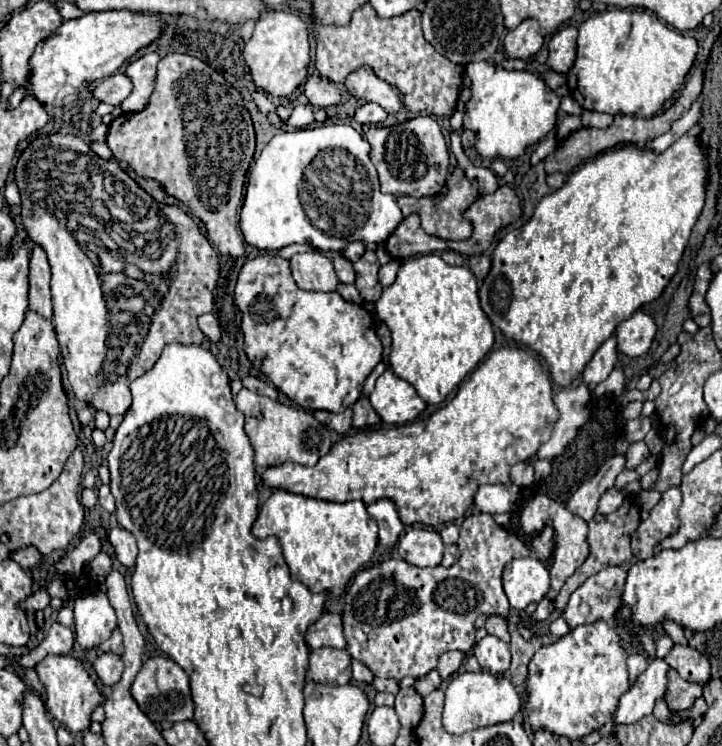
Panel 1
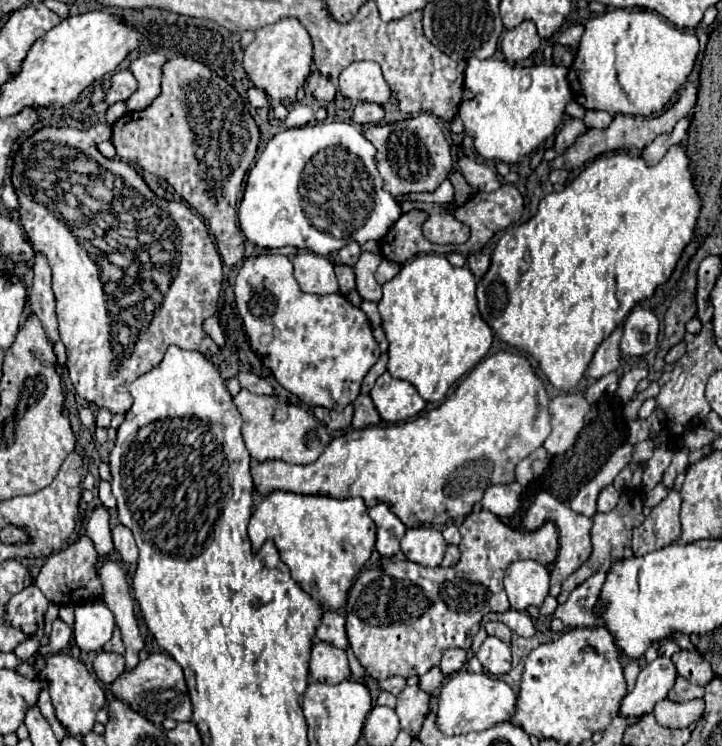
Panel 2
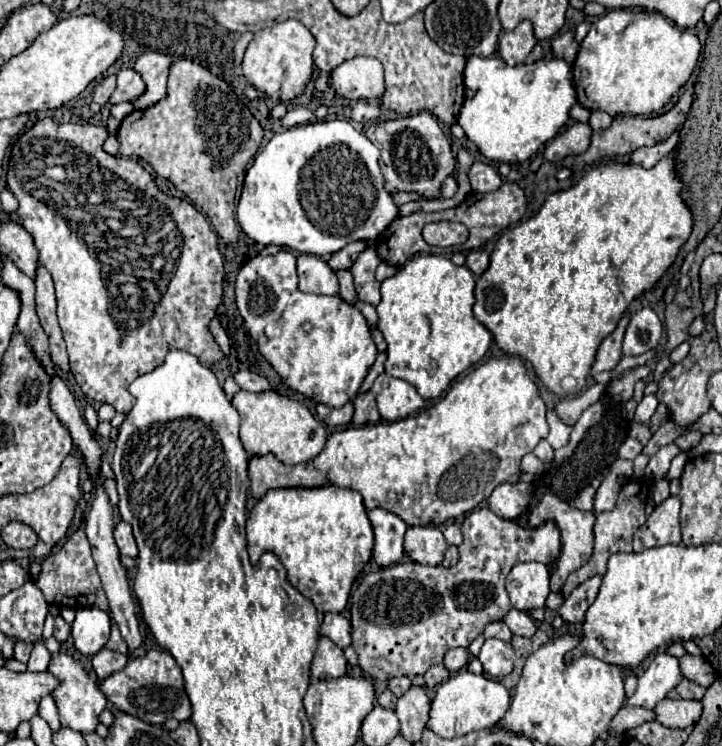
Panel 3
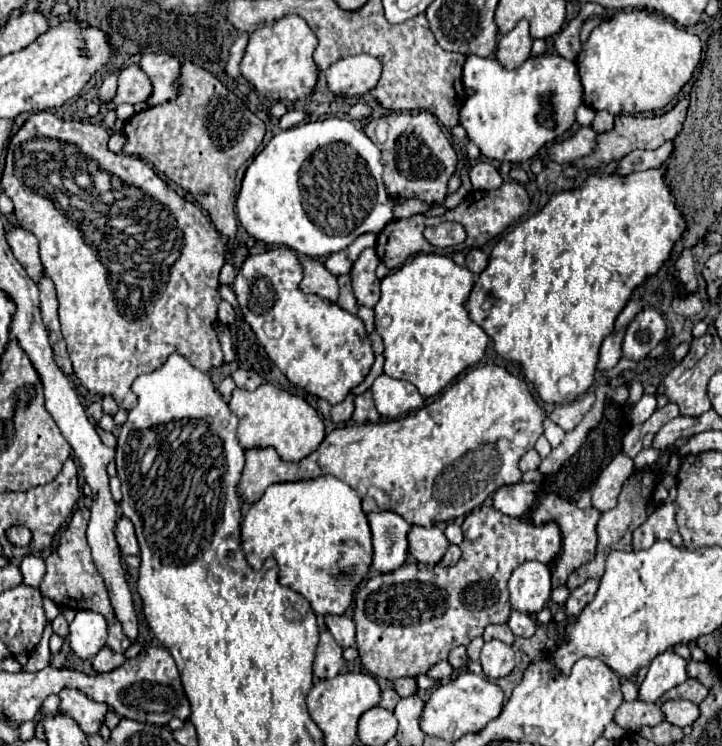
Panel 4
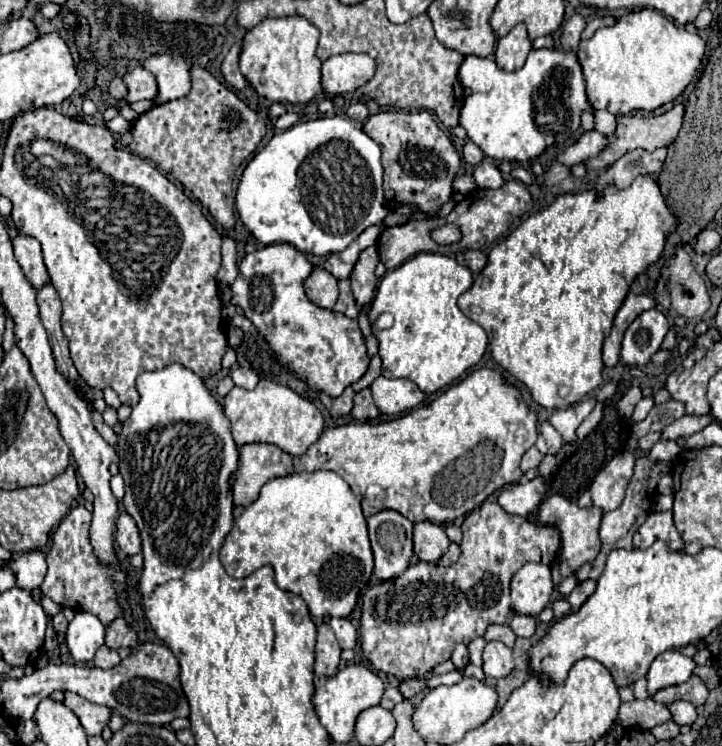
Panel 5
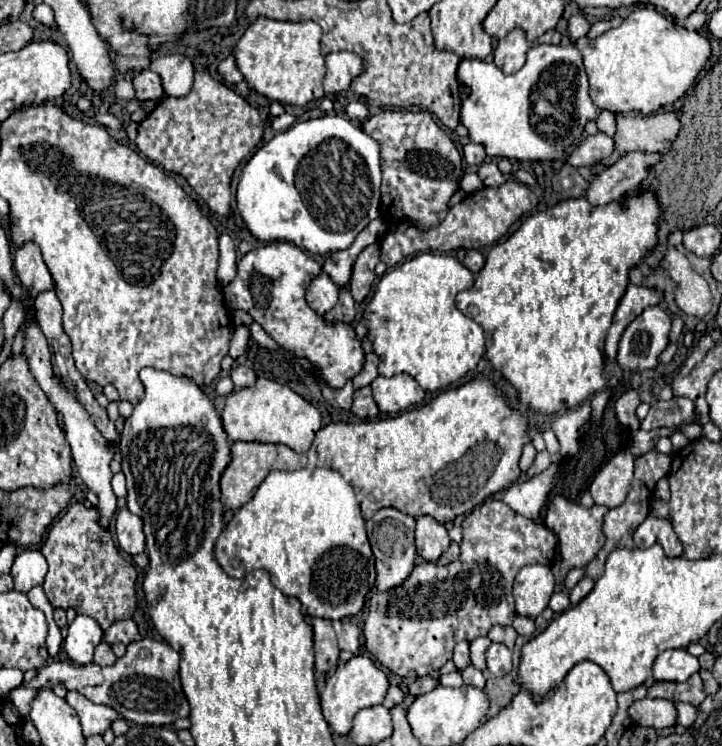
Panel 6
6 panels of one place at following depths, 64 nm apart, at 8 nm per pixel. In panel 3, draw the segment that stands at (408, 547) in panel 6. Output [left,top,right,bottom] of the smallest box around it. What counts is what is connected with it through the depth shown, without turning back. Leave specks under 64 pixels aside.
[368,508,406,568]

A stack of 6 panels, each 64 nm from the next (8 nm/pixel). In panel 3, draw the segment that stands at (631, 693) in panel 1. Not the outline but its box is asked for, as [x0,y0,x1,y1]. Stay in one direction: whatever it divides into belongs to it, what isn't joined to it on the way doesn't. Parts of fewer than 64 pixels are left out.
[626,652,682,708]

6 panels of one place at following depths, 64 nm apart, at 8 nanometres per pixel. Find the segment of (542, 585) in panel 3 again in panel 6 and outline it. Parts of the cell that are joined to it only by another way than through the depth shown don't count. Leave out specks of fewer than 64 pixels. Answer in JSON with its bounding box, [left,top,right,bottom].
[514,564,554,618]

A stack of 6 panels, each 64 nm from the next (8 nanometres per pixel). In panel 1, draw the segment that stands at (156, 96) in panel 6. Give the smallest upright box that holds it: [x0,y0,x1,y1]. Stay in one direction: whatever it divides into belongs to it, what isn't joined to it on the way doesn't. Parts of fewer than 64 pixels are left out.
[94,72,132,106]

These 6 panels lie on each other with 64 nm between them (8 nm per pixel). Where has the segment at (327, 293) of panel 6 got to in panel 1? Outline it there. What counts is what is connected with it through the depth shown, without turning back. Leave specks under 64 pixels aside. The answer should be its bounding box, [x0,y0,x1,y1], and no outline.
[290,252,338,292]

